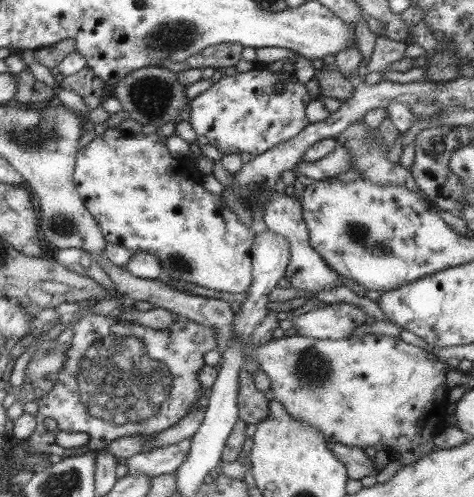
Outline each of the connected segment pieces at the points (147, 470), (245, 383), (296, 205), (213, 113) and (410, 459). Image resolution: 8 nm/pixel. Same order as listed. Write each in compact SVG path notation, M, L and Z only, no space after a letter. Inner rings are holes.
M191 438L175 444L143 450L126 460L129 475L142 475L149 479L171 475L184 461L191 446Z
M242 368L238 377L237 409L238 419L245 424L254 424L268 418L268 400L254 386L252 376Z
M277 189L269 201L263 205L263 222L266 230L279 234L289 244L289 262L287 263L284 277L289 282L289 287L299 289L302 292L320 292L330 290L338 284L338 274L325 264L325 260L309 246L309 232L303 220L300 201L294 196L285 195L281 189Z
M266 67L252 68L246 72L223 76L211 84L207 90L197 94L188 102L188 122L195 135L204 136L208 144L217 148L221 154L247 152L251 157L264 153L269 148L285 142L298 135L310 122L307 120L305 109L311 97L305 89L305 84L299 83L292 77L293 73L271 73ZM275 83L281 83L280 92L275 92Z
M373 334L351 337L350 339L341 338L339 340L321 340L295 335L282 337L278 340L272 339L264 346L258 347L255 350L250 348L248 340L238 344L242 346L244 361L253 360L258 365L259 371L269 378L273 399L281 404L285 413L292 420L305 422L305 424L317 428L325 440L345 444L345 446L355 446L355 448L359 448L359 450L365 449L367 446L373 446L375 450L382 448L383 452L387 452L387 456L389 456L390 459L399 460L401 467L415 463L417 458L421 458L423 454L429 454L429 452L436 450L433 446L433 438L437 436L440 430L446 428L445 418L448 416L446 407L448 406L447 394L449 389L445 384L445 375L449 368L445 362L439 361L432 353L427 353L425 349L419 349L415 346L405 344L405 342L399 338Z

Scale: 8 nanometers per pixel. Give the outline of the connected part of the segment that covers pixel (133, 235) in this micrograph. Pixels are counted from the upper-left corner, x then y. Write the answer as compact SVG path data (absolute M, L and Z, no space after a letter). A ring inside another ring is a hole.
M106 129L103 134L95 137L88 144L77 149L72 179L75 190L78 192L83 206L89 211L89 214L92 214L93 220L97 222L97 226L99 226L99 230L101 230L101 234L103 234L103 238L105 238L107 243L122 246L133 255L145 252L145 254L157 256L157 262L161 264L163 276L167 276L175 281L183 280L185 282L191 282L191 284L197 284L197 286L211 288L211 290L218 290L219 292L247 292L249 283L251 283L251 261L249 252L256 232L243 225L243 223L237 219L237 215L221 201L219 195L209 193L201 184L195 184L195 200L193 200L193 194L191 194L193 188L191 188L189 170L185 172L185 170L181 168L179 160L175 160L174 157L169 155L165 147L165 142L167 142L167 138L161 136L161 134L157 136L152 135L150 137L142 134L129 135L117 129Z

